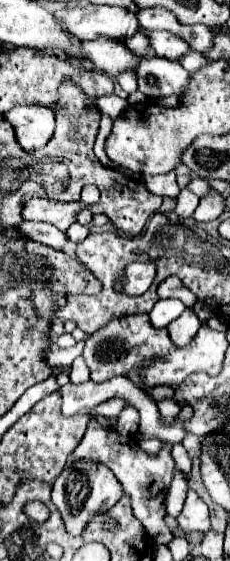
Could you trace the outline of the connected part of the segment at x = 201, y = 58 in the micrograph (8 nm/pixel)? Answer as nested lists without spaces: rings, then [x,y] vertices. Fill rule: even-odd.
[[[191,51],[189,55],[185,55],[185,57],[181,57],[181,61],[179,61],[189,73],[195,73],[195,71],[199,71],[199,69],[203,69],[203,67],[207,67],[209,63],[211,63],[211,59],[207,59],[203,53],[197,53],[197,51]]]

